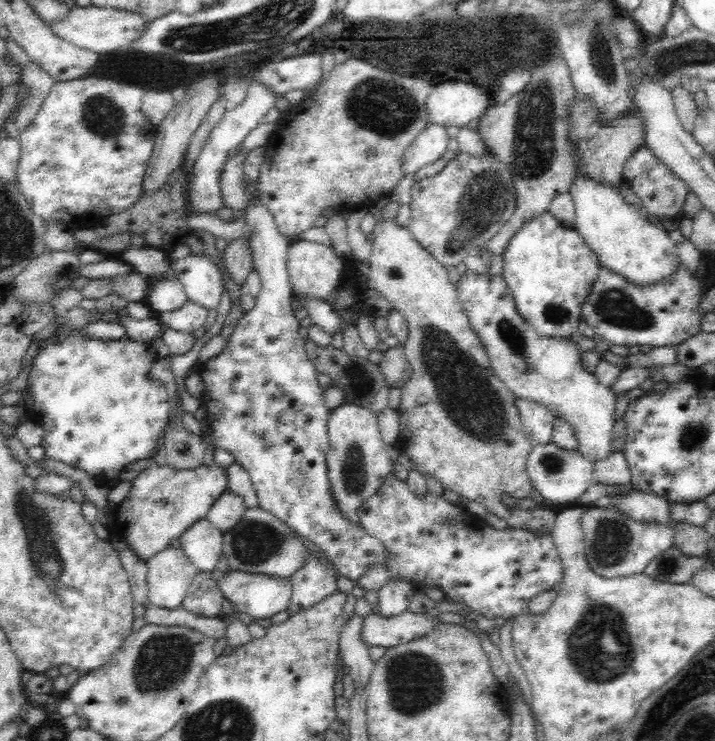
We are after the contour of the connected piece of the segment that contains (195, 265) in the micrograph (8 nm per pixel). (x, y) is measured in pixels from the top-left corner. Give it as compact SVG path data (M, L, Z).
M190 254L177 260L170 259L176 279L182 284L190 302L206 309L217 310L222 291L223 276L208 255Z

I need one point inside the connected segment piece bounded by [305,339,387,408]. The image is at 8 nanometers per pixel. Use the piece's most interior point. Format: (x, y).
(360, 379)

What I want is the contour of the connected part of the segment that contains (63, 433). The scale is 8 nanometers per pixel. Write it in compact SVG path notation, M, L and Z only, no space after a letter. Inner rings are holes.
M78 329L64 340L41 345L32 360L26 389L30 391L32 409L38 414L37 422L44 429L41 446L45 456L111 480L116 479L127 464L147 458L169 422L168 412L176 407L166 385L149 374L158 359L152 342L138 343L128 338L114 341L88 339Z

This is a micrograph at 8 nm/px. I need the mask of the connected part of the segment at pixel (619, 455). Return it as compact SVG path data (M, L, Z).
M614 451L605 459L593 463L594 484L628 485L631 484L631 472L623 451Z

